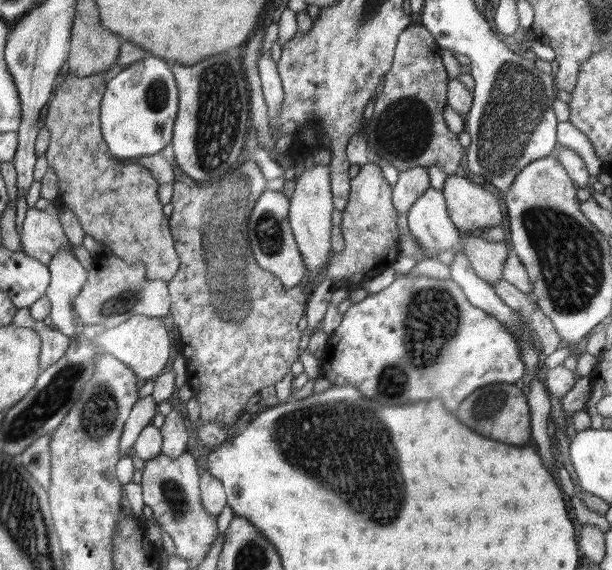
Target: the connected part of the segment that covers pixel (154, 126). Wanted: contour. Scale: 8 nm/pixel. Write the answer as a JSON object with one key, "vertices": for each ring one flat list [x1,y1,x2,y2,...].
{"vertices":[[148,55,110,74,100,102,100,121,104,140,115,157,135,160,156,154,170,144,178,113,179,92,169,64]]}

